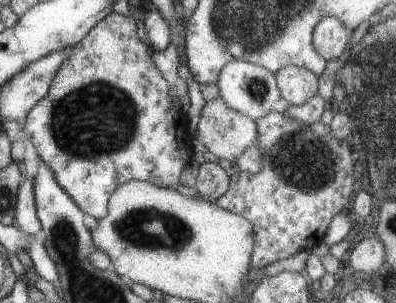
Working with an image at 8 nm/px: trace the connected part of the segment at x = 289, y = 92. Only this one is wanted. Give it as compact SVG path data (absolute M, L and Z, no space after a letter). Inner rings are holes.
M288 65L275 72L281 97L294 106L307 103L317 93L318 78L313 72L296 65Z

